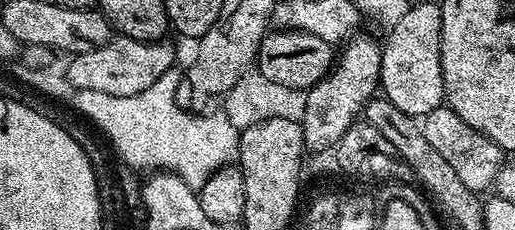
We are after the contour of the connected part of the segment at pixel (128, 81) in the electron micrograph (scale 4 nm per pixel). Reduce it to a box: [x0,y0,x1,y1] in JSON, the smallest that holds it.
[64,37,174,97]

